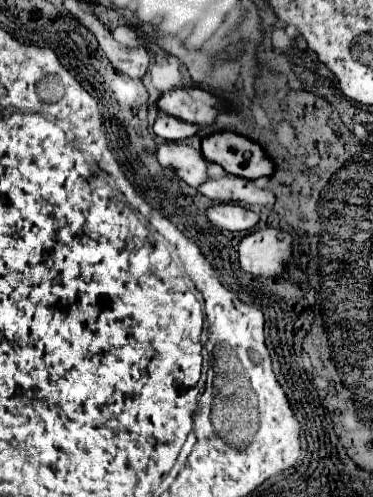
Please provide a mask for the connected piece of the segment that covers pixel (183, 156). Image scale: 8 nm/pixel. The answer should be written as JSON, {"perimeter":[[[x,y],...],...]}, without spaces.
{"perimeter":[[[163,143],[157,149],[157,159],[163,167],[171,167],[187,185],[199,187],[207,177],[207,159],[201,151],[185,143]]]}

